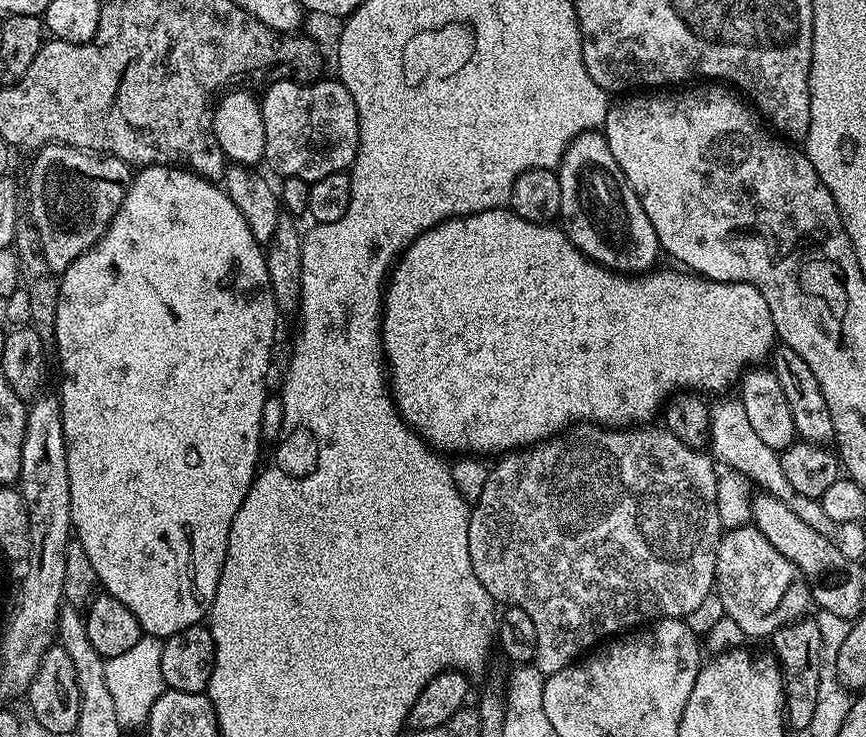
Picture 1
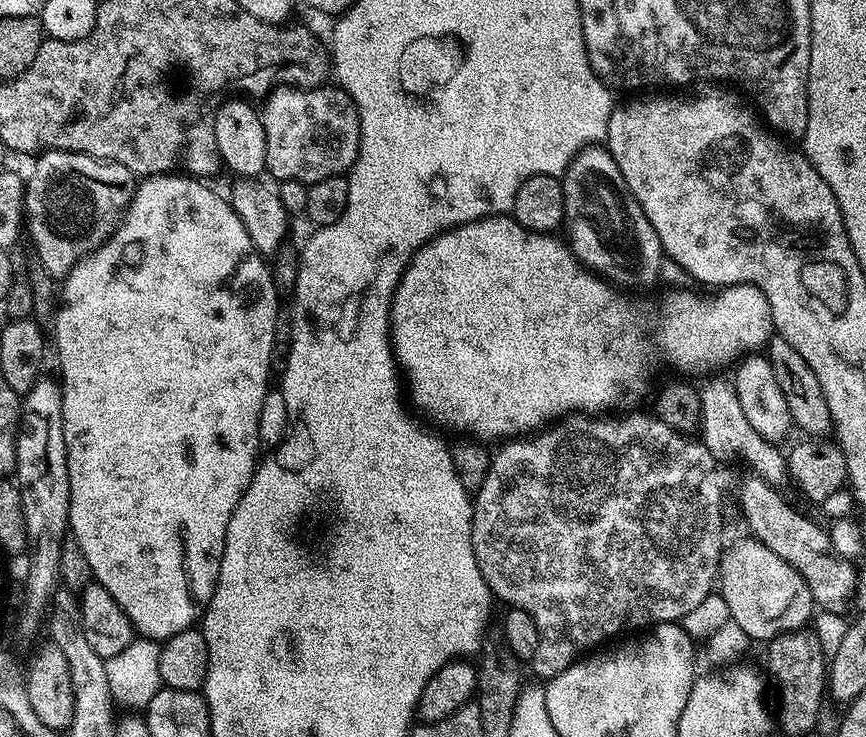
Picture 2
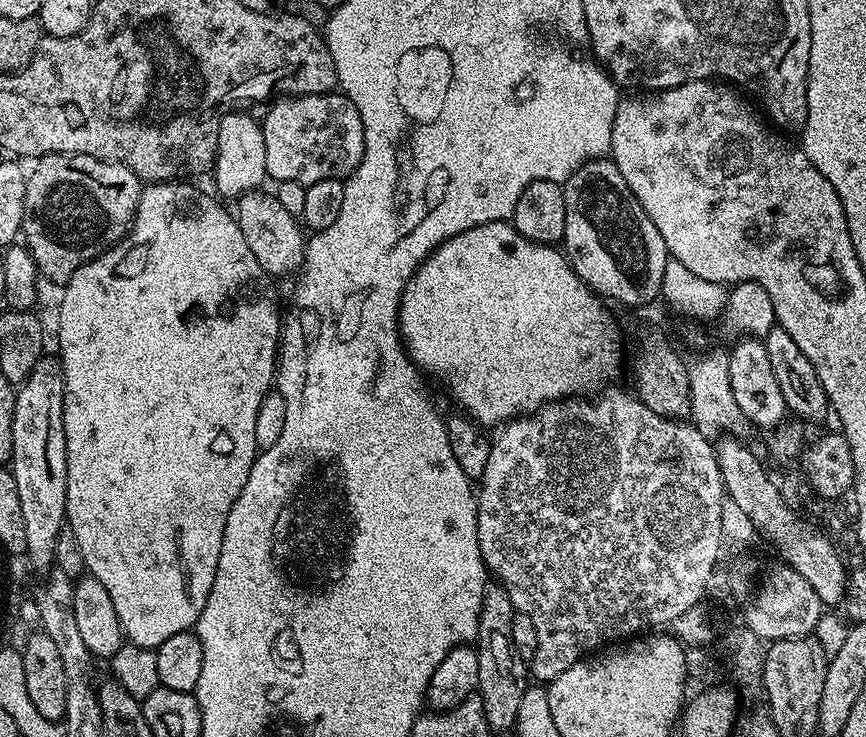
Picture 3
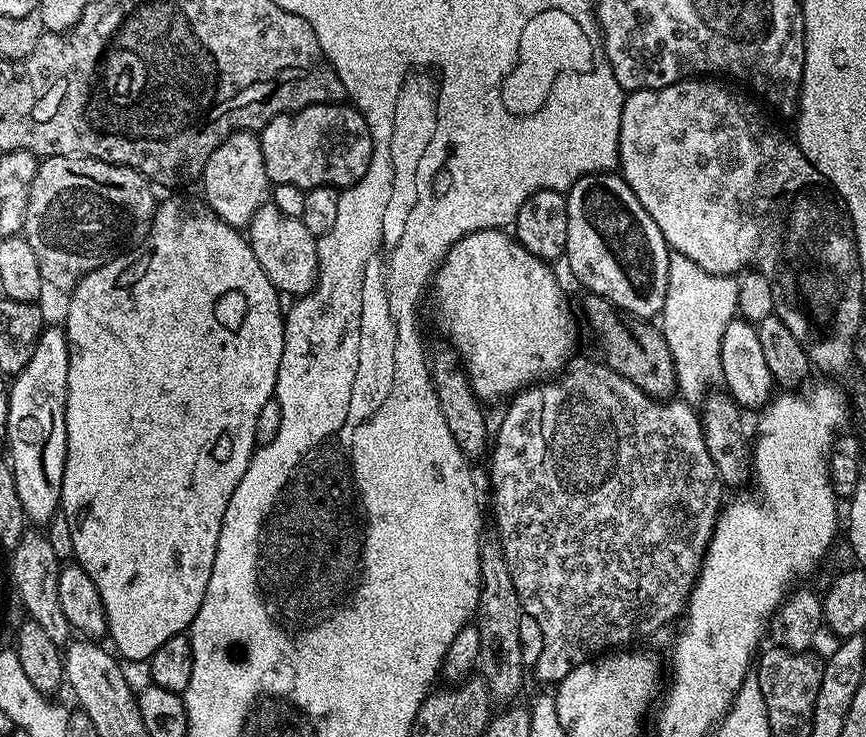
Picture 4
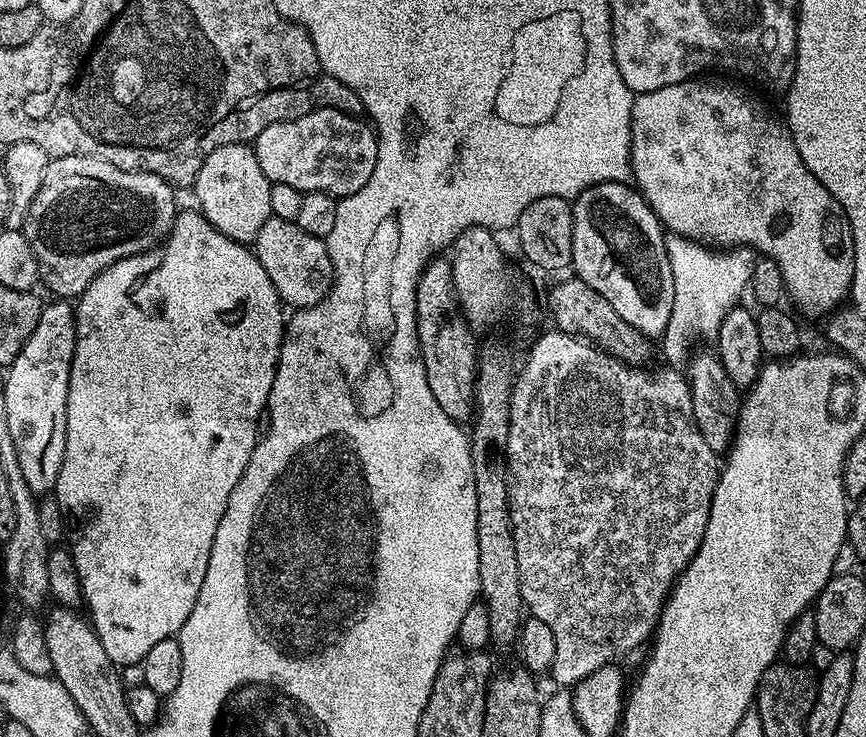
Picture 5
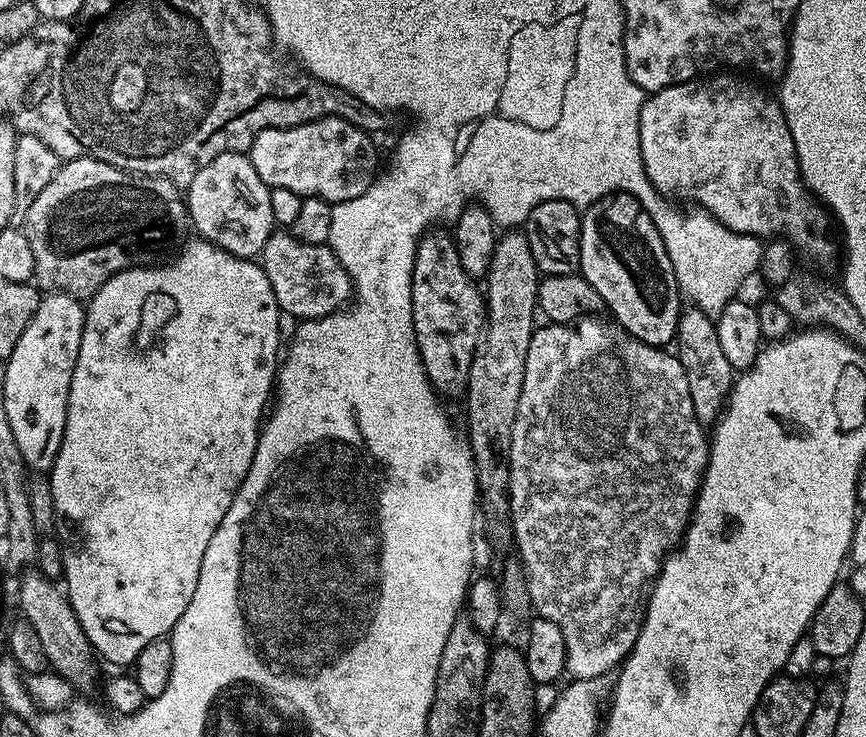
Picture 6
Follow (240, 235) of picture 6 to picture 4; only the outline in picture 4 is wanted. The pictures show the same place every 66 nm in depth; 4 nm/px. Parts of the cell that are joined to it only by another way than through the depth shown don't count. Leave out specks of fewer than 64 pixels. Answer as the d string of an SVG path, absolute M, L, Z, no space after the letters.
M233 130L210 154L202 173L204 180L203 199L208 207L232 228L243 229L252 221L252 216L265 203L270 192L270 181L266 174L266 162L262 158L260 137L255 131Z

